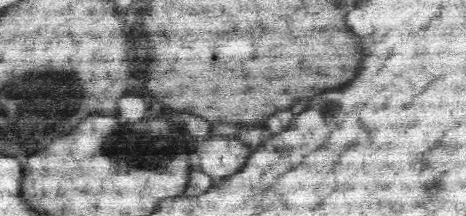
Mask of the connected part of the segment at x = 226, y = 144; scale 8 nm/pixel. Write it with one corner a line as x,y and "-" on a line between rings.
213,136
205,144
197,144
198,168
211,177
213,185
238,173
251,156
248,146
227,136

